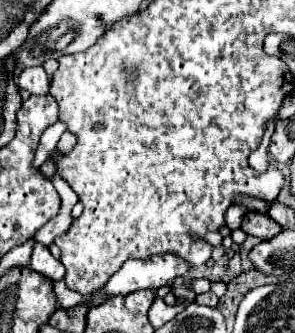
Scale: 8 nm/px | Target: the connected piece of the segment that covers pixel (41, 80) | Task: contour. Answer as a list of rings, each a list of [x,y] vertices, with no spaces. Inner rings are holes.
[[[28,67],[18,77],[18,87],[26,89],[32,95],[46,95],[50,87],[50,77],[44,67]]]

